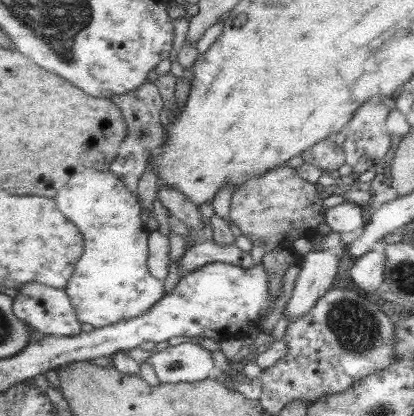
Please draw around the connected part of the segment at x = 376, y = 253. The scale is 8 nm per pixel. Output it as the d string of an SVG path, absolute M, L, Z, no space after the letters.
M376 247L355 260L348 273L348 280L357 285L360 291L376 295L382 288L382 271L384 271L385 263L384 252L381 248Z

